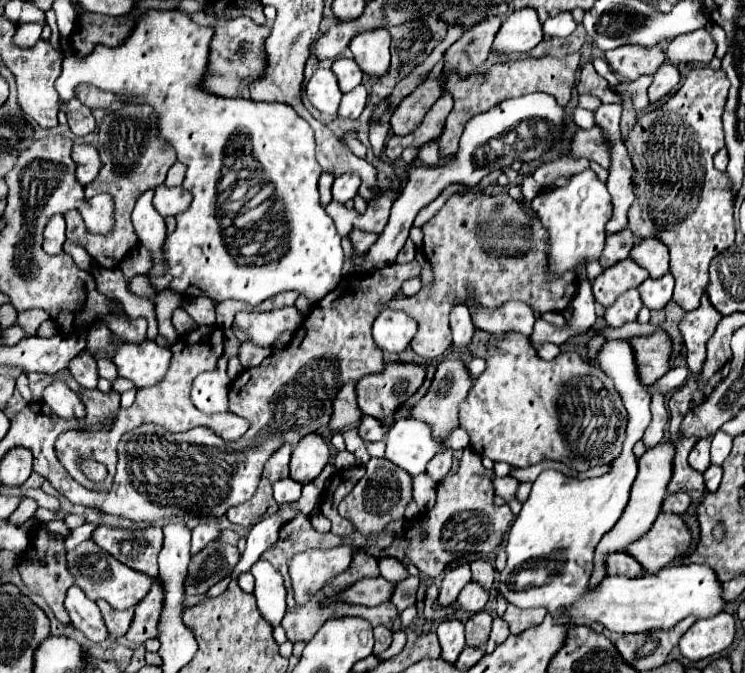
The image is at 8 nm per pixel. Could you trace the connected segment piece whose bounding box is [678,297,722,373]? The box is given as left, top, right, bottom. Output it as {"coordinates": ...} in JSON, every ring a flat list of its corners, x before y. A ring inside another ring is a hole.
{"coordinates":[[702,297,700,307,694,311,688,311,682,317,678,327,684,339,686,365,690,373,700,371,700,365,704,363,704,357,706,357,706,341,716,331,716,325,720,319,722,315,716,309,712,309,712,303,708,301,708,297]]}

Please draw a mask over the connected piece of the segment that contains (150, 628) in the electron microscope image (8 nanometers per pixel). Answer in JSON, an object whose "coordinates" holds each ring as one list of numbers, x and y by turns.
{"coordinates":[[160,579,154,581,148,595,136,605,136,615,132,629,126,633,126,639,132,643,144,643,158,637,158,621,164,609,164,589]]}

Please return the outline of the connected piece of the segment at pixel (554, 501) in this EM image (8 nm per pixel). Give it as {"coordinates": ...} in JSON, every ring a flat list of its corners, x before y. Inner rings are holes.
{"coordinates":[[624,339,608,341,602,347,602,353,598,353,596,365,604,369,604,373,608,373,608,377,614,381,626,405,628,429,626,429,624,449,620,457,612,461,612,471,598,479,578,481,554,469,542,471,538,475,538,479,532,483,532,493,528,501,522,505,520,515,514,519,510,527,508,543,506,543,508,563,500,573,498,593,504,597,506,603,516,605,518,609,544,607,554,617,556,625,602,623,612,633,622,633,622,635,644,633,652,629,672,629,672,625,676,625,680,619,688,615,694,615,698,619,714,617,728,603,722,601,720,583,716,581,716,575,712,573,712,569,708,569,708,565,676,565,676,567,660,569,656,575,644,573,634,579,622,575,612,575,612,577,608,575,602,579,600,585,596,587,588,585,592,575,594,549,602,539,602,535,608,533,620,519,630,497,632,481,636,479,638,473,632,447,642,437,644,429,650,423,648,391,652,389,660,389,662,393,674,391,680,385,684,385,688,377,686,367,676,367,670,369,654,385,642,385,638,381,638,373,634,367,632,347],[534,561,554,563,554,577,542,583,540,587,526,587,520,591,514,589,512,577]]}

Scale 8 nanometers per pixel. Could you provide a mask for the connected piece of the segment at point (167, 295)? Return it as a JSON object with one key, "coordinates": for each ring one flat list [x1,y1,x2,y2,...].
{"coordinates":[[170,290,158,293,157,297,153,300,158,322,158,332,168,340,170,345,173,345,180,338,172,325,171,317,182,301,181,295,176,295,176,293,172,293]]}

